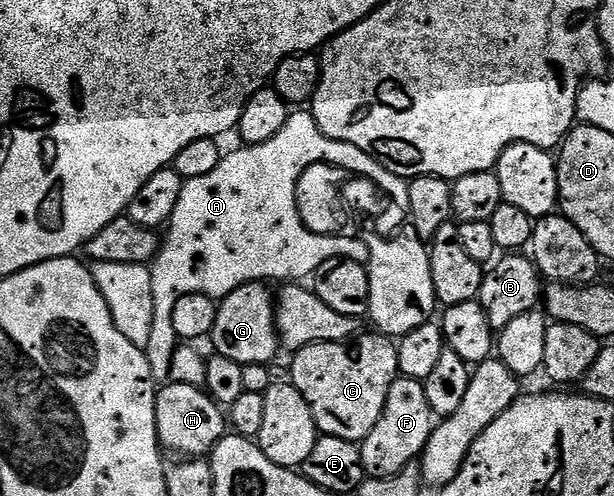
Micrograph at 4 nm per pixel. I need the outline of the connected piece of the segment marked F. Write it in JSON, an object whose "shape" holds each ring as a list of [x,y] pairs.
{"shape":[[[407,378],[396,379],[390,386],[390,394],[374,430],[370,430],[368,437],[360,444],[360,457],[365,473],[378,480],[399,477],[399,472],[423,452],[433,427],[434,417],[426,402],[423,383]]]}

